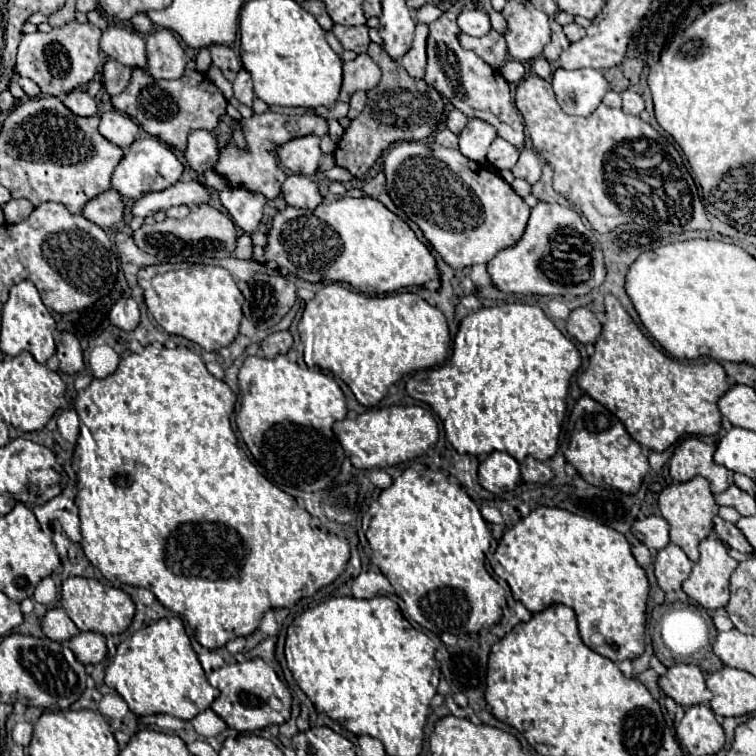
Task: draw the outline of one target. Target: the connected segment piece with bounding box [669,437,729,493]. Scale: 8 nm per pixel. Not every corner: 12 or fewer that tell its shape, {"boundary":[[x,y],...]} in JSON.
{"boundary":[[683,439],[669,461],[673,481],[701,475],[713,493],[725,491],[729,471],[713,461],[715,447]]}

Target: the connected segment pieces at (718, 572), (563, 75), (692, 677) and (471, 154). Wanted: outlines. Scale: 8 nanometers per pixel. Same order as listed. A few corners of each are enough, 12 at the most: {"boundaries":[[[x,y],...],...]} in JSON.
{"boundaries":[[[717,537],[699,543],[701,557],[683,591],[705,609],[729,601],[739,563]],[[597,69],[553,73],[569,115],[591,115],[609,83]],[[697,665],[667,669],[659,687],[683,707],[707,705],[713,693]],[[471,119],[459,135],[459,151],[485,163],[497,131],[481,119]]]}

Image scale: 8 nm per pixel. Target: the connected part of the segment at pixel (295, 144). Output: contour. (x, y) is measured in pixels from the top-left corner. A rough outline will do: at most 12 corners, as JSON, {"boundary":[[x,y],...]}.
{"boundary":[[319,137],[281,145],[289,171],[311,177],[321,161]]}

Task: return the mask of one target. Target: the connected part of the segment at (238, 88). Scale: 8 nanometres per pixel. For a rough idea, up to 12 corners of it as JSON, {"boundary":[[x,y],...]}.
{"boundary":[[245,69],[233,81],[235,97],[247,107],[255,97],[251,75]]}

